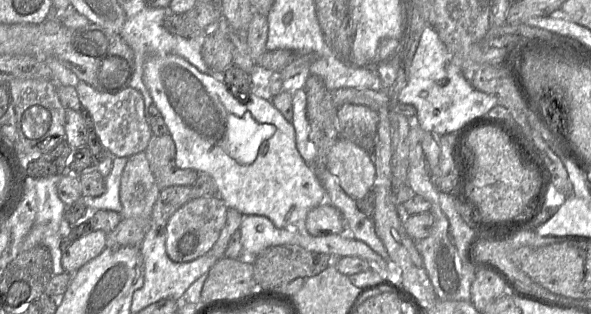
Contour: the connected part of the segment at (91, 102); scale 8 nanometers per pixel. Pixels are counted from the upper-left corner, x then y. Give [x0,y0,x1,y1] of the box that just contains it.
[75,81,151,158]

